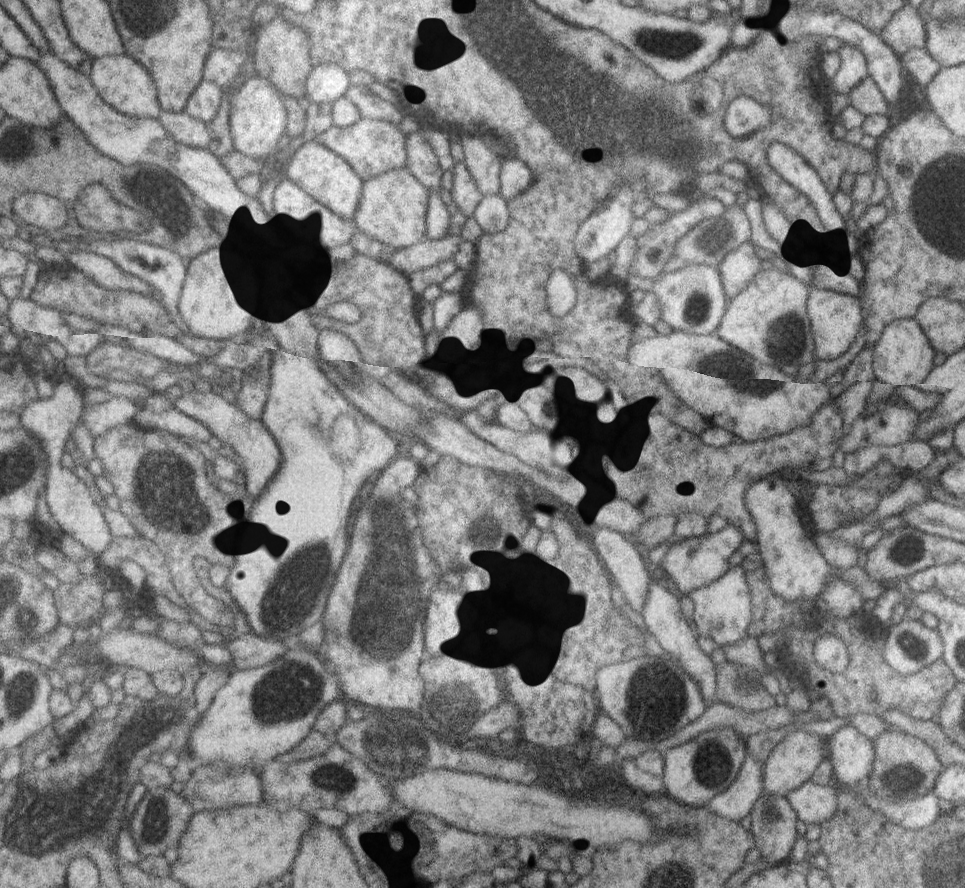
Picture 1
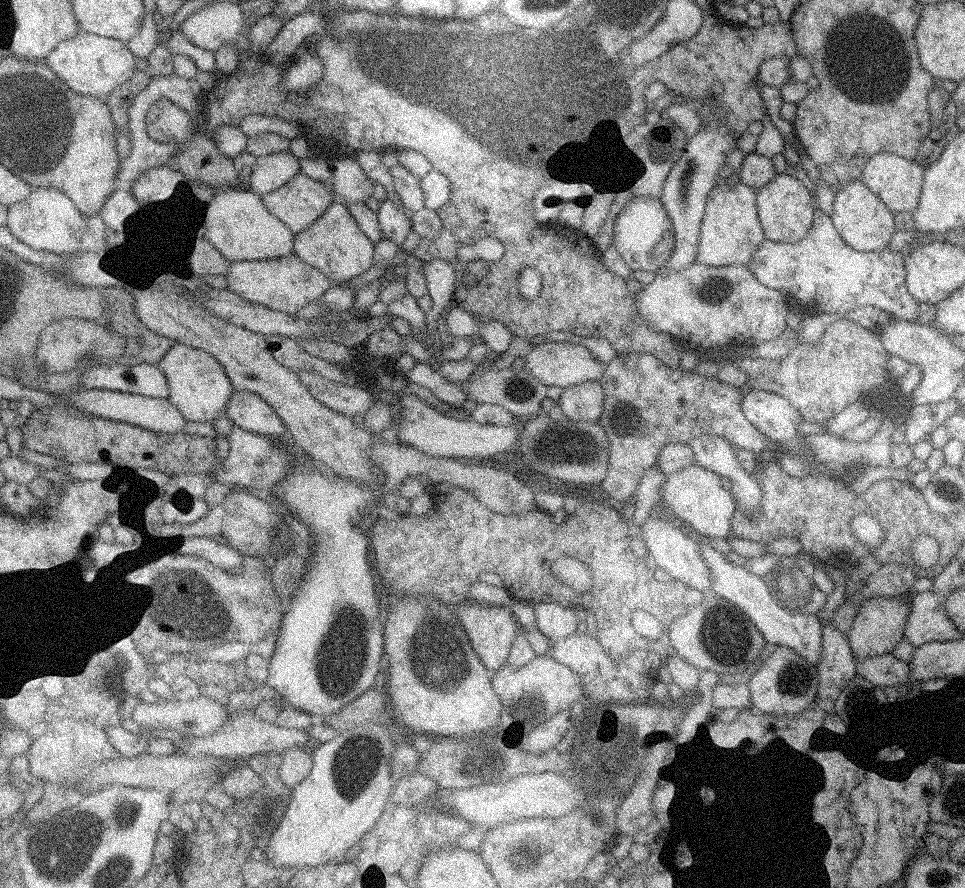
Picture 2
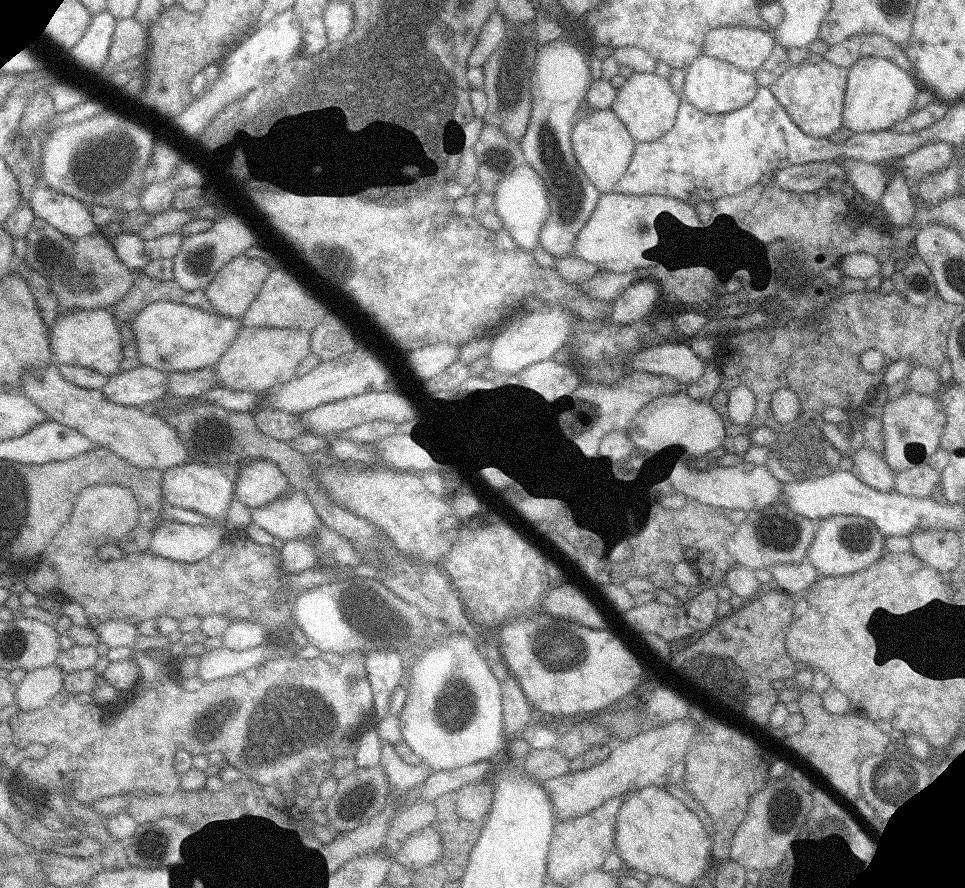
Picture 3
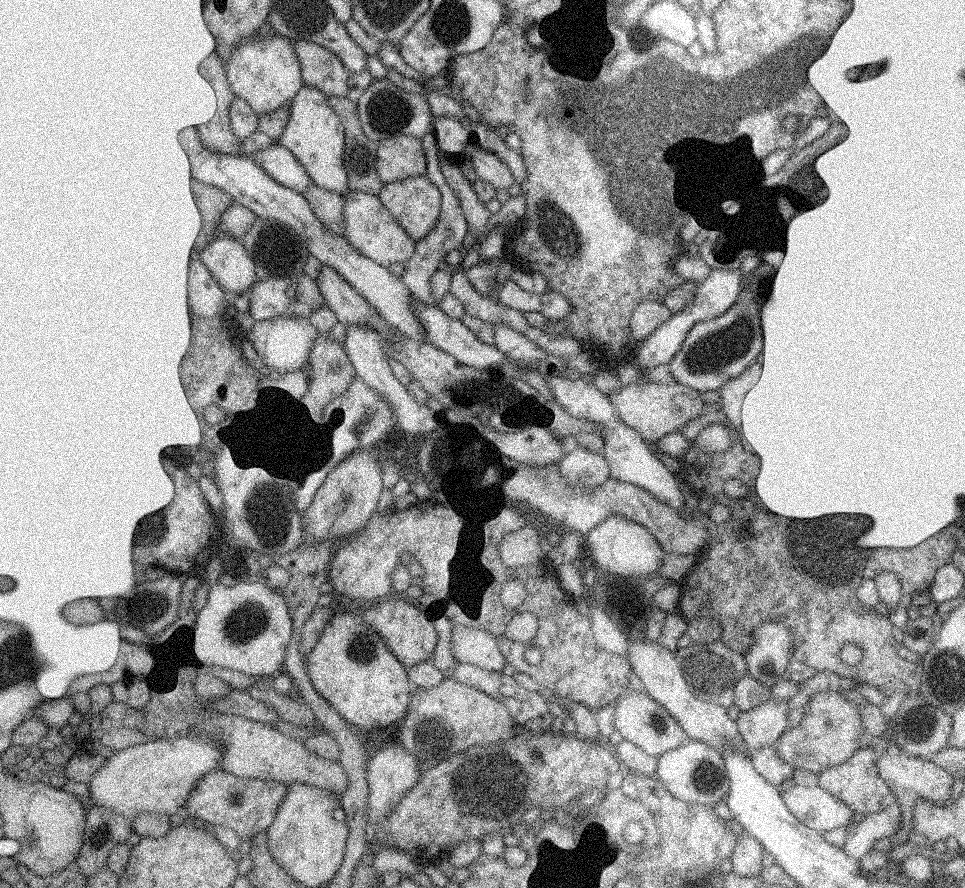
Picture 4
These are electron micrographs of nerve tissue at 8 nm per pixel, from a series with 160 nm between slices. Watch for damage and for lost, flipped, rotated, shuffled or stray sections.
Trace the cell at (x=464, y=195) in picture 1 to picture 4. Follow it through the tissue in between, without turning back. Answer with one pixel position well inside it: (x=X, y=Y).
(x=449, y=235)

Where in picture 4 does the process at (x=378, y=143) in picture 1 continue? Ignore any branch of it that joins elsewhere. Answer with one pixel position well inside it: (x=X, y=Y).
(x=401, y=158)

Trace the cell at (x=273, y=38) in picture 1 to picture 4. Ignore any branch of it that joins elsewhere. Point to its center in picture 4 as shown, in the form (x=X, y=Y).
(x=361, y=153)

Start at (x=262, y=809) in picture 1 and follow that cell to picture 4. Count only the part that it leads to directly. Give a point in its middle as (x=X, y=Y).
(x=166, y=887)

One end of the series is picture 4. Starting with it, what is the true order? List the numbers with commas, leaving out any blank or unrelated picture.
4, 3, 2, 1

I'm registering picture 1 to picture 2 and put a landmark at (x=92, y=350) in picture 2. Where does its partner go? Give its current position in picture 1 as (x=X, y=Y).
(x=131, y=223)

